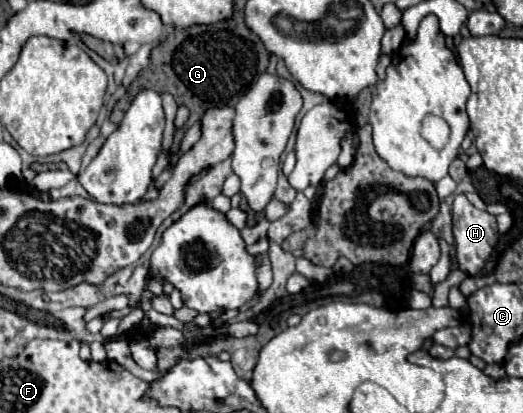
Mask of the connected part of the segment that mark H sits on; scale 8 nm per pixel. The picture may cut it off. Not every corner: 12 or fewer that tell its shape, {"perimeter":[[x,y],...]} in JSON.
{"perimeter":[[453,201],[457,265],[479,275],[499,241],[495,215]]}

